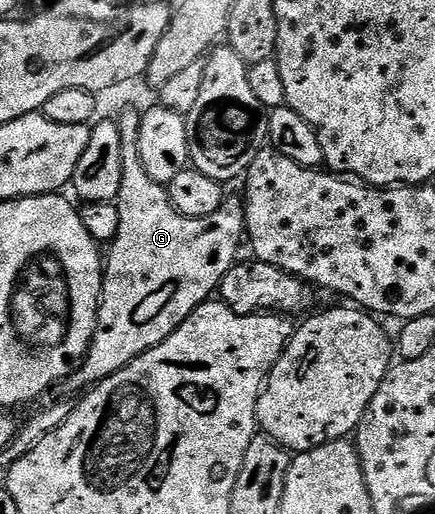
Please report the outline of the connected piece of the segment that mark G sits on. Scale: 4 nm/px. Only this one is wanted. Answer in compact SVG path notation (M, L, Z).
M125 110L119 117L121 135L123 136L123 184L116 196L119 208L119 232L113 238L103 262L101 280L101 303L97 313L97 327L89 345L85 361L75 373L67 379L67 386L73 390L84 391L98 382L119 372L131 360L135 360L143 352L155 348L171 332L175 332L195 312L195 308L210 301L218 293L223 276L231 267L237 265L237 253L241 247L245 232L245 212L233 200L226 201L211 216L192 218L183 216L171 204L168 189L162 183L151 180L147 176L147 168L143 168L143 156L139 156L139 128L142 111Z

